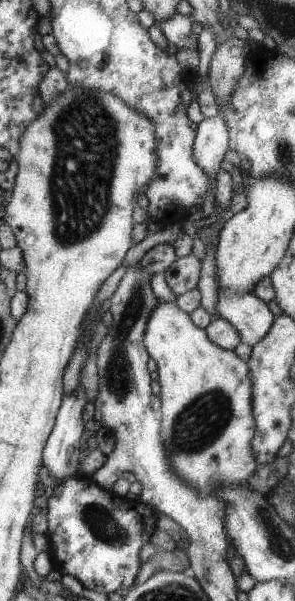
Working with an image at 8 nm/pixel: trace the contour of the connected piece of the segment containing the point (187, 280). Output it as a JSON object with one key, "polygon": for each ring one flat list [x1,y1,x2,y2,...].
{"polygon":[[191,252,176,260,162,273,165,283,175,297,197,287,200,261]]}

